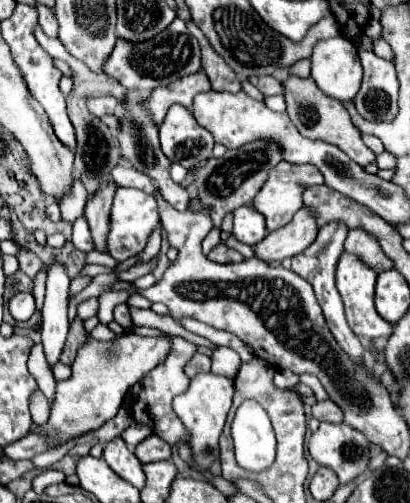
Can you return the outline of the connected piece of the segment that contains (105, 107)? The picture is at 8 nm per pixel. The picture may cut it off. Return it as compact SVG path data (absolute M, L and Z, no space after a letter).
M102 96L102 98L90 98L88 100L88 108L96 116L114 114L116 112L116 106L118 106L118 100L114 96Z

